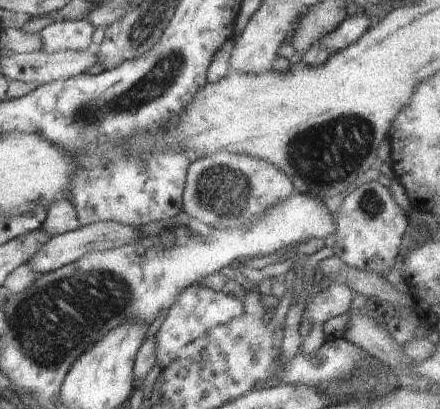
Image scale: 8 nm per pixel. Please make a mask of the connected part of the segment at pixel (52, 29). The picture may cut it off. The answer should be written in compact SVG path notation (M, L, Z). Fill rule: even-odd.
M86 19L53 22L39 32L42 38L42 52L54 54L60 50L85 51L92 42L94 31L94 26Z

